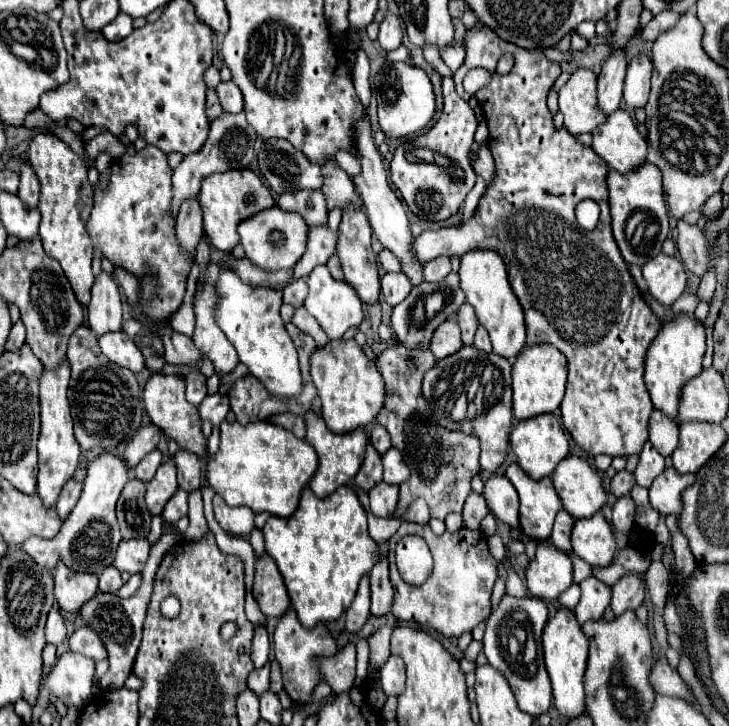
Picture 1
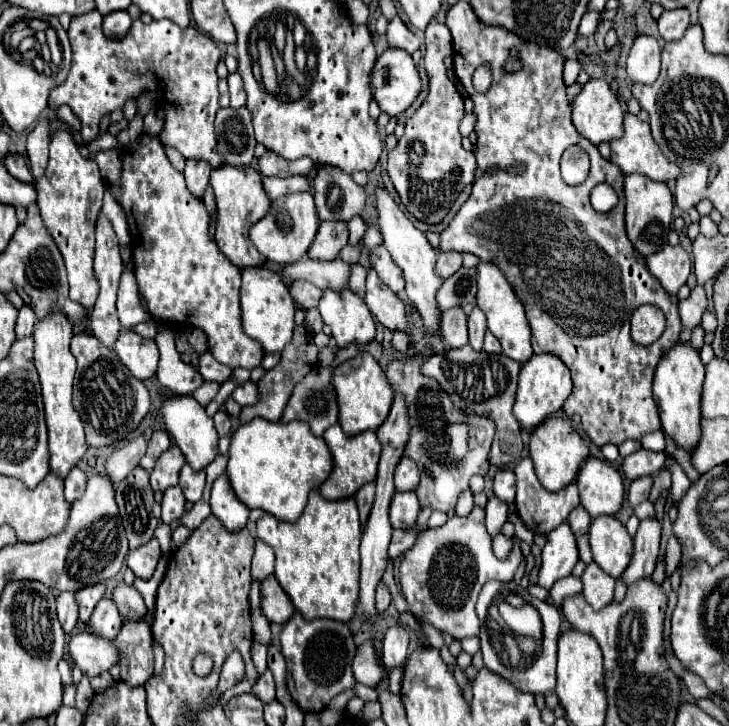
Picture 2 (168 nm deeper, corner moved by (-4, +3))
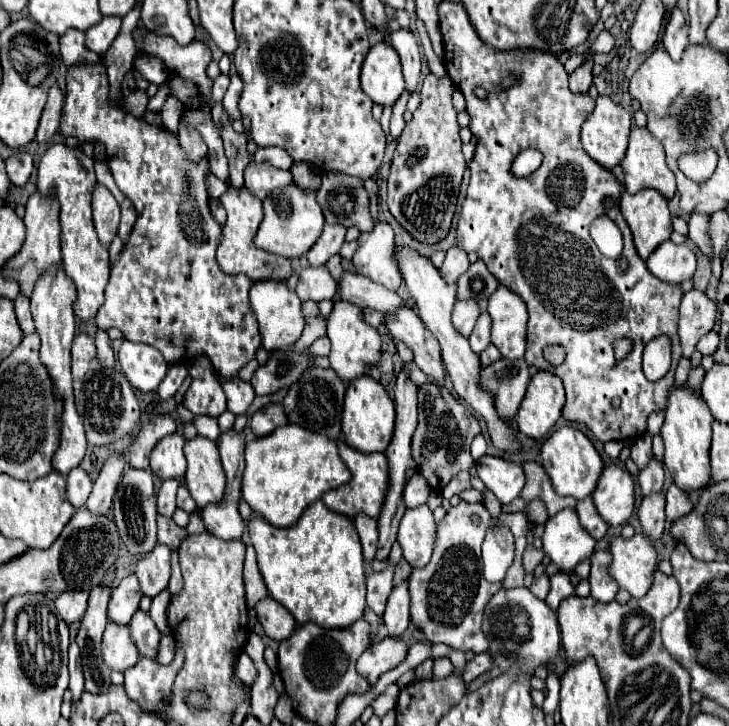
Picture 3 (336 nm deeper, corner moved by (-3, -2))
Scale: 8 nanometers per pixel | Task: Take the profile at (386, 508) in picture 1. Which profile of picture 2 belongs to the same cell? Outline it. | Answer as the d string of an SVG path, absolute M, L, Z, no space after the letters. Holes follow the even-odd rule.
M414 490L410 492L394 492L392 502L390 502L390 524L394 528L412 528L416 522L416 516L420 512L418 496Z

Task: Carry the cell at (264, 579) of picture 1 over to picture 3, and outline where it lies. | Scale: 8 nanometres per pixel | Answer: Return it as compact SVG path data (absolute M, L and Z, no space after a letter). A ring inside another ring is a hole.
M265 597L255 605L257 619L265 631L267 637L275 641L285 641L287 635L291 635L297 627L295 617L281 607L281 603L275 603L275 599Z

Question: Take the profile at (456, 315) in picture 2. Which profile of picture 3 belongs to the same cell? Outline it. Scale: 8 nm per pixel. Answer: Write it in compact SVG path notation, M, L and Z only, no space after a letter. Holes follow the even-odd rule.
M473 299L457 301L455 311L453 311L453 325L463 337L469 337L469 333L473 331L473 325L477 323L479 315L481 315L481 309L479 309L477 301L473 301Z

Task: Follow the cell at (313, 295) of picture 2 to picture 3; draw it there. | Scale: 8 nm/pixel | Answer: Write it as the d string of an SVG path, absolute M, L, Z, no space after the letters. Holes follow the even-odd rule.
M303 267L299 271L299 281L295 287L295 293L299 295L301 301L323 301L323 299L333 299L337 289L335 279L327 271L327 267Z

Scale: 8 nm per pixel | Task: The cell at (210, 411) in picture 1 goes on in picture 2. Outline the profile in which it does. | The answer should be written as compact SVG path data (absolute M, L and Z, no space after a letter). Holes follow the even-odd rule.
M244 382L240 384L234 392L232 392L234 402L238 402L240 406L250 406L252 402L256 402L256 384L254 382Z

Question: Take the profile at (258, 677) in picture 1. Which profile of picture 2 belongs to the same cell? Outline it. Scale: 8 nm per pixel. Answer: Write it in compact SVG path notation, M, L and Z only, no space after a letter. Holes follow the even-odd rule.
M266 670L258 680L256 680L256 686L252 690L254 696L258 696L262 702L272 702L276 698L276 692L274 692L274 678L270 674L270 670Z

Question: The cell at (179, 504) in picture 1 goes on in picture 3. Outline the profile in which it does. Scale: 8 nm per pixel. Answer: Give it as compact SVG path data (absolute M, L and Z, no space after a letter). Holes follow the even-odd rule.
M167 479L167 481L161 483L161 489L157 493L157 511L165 517L171 517L177 509L177 505L175 505L177 487L179 487L177 479Z

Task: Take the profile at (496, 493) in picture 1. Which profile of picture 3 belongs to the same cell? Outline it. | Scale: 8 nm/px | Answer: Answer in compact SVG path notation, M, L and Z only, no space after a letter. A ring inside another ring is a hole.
M485 455L477 461L475 469L481 481L487 485L487 489L491 489L501 503L513 501L525 485L523 467L501 457Z

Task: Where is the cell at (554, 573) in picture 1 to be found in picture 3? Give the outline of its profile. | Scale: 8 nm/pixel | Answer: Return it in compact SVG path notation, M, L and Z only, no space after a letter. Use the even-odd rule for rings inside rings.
M563 509L549 517L543 533L543 551L555 565L573 571L595 551L595 539L581 527L575 509Z

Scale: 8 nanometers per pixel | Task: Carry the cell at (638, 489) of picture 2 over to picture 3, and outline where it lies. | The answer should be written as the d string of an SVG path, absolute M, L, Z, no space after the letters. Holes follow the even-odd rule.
M653 457L651 463L645 469L641 469L641 473L639 473L639 487L641 487L643 495L647 495L651 491L659 491L663 487L663 479L665 479L663 463Z

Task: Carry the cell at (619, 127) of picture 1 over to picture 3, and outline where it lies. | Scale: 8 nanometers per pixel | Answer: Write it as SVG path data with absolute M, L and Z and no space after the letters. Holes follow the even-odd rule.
M645 127L631 129L629 149L621 167L629 193L637 193L641 189L655 189L665 199L673 199L677 191L675 175L665 165L661 143Z

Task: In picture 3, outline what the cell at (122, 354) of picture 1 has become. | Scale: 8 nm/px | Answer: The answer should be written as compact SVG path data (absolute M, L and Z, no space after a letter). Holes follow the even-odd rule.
M123 341L117 359L133 389L139 389L143 393L155 391L163 381L163 375L167 373L163 355L155 347L145 343Z

